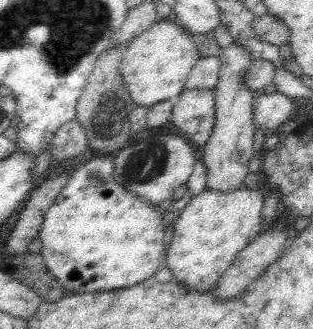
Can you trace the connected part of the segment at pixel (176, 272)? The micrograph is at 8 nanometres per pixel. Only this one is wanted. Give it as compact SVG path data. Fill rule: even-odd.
M260 183L254 189L242 184L235 191L227 193L207 188L202 194L190 199L173 224L174 236L167 246L165 259L174 279L186 291L204 292L215 288L236 254L262 234L264 196L265 190Z

